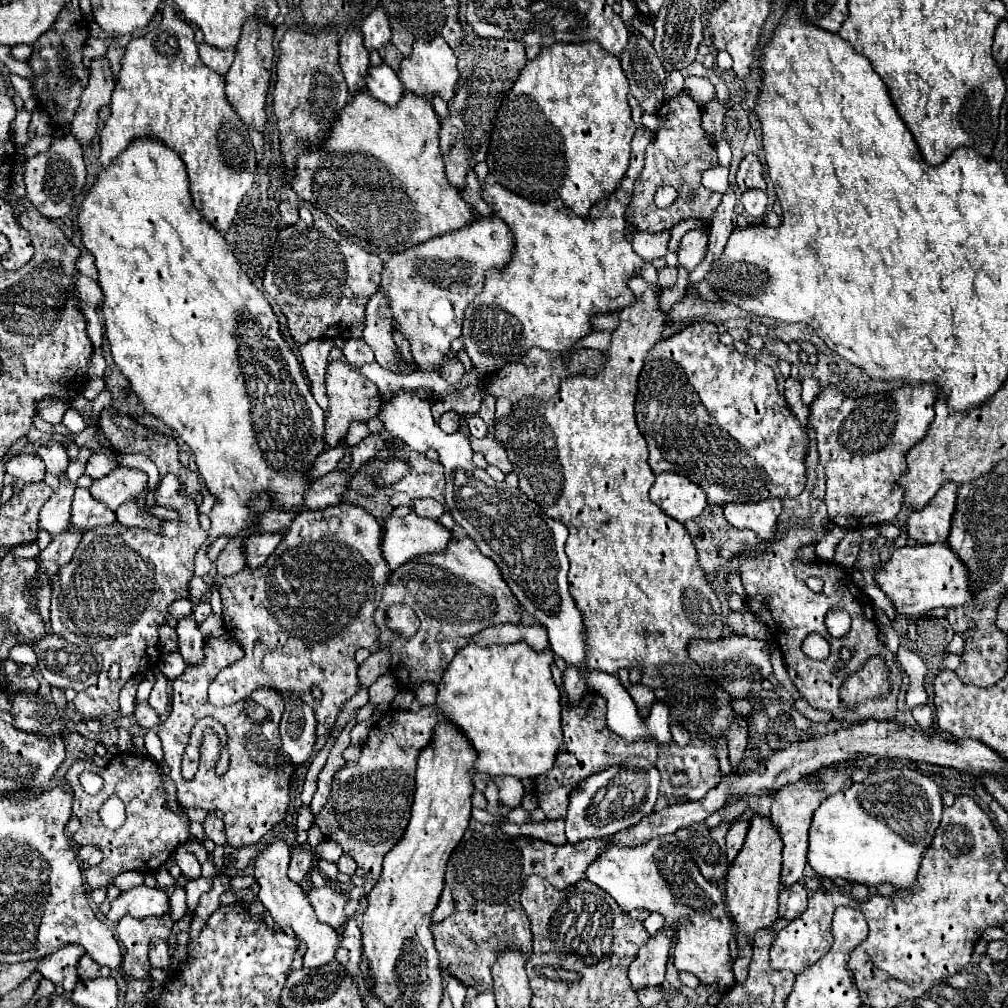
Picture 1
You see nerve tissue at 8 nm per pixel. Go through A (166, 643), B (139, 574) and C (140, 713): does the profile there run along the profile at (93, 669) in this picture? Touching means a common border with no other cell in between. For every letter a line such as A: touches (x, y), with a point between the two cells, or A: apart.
A: apart
B: touches (87, 646)
C: apart

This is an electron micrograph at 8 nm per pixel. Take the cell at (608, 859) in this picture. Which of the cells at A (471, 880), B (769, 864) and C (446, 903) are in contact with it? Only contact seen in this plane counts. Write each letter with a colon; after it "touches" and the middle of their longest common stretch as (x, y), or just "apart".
A: touches (592, 860)
B: touches (728, 915)
C: apart

